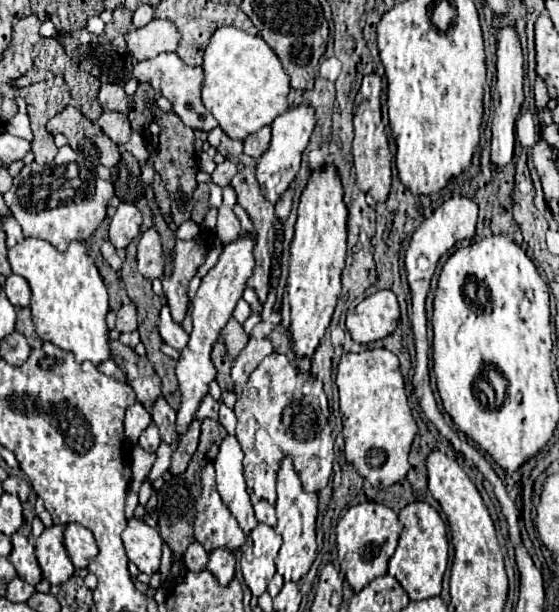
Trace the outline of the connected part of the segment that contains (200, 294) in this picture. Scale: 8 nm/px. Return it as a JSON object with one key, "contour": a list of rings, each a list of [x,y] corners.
{"contour":[[[241,230],[237,240],[223,244],[223,250],[221,250],[217,264],[201,278],[201,286],[195,294],[193,310],[191,310],[193,332],[191,332],[189,344],[181,350],[181,356],[177,360],[177,378],[179,378],[179,390],[181,390],[181,406],[177,410],[177,422],[175,422],[177,436],[187,432],[203,396],[209,392],[209,384],[217,374],[217,370],[211,362],[211,346],[219,338],[221,328],[231,318],[233,308],[245,290],[245,282],[253,274],[253,268],[255,268],[253,238],[245,230]]]}

